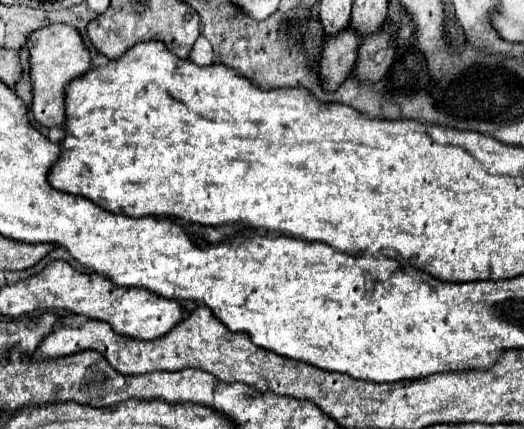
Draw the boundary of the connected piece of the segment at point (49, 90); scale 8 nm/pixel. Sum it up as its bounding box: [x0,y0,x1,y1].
[29,25,91,127]

